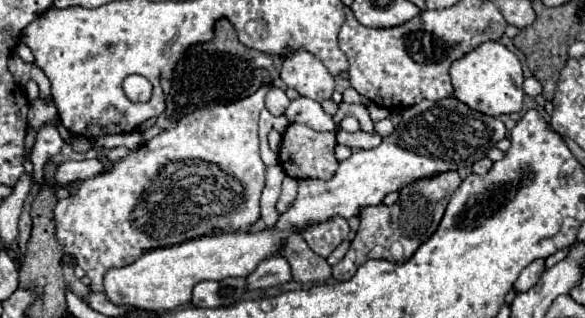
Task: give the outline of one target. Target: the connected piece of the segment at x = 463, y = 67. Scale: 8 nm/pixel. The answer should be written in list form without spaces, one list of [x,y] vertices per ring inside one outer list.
[[[485,41],[465,53],[465,57],[451,63],[451,83],[453,97],[477,109],[479,113],[497,117],[503,113],[517,113],[523,105],[523,69],[515,53],[511,53],[499,41]]]

